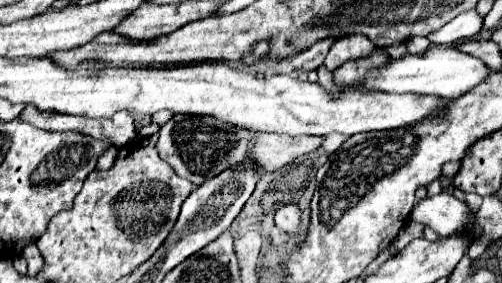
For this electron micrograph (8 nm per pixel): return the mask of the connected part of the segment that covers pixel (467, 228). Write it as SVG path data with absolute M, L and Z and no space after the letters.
M450 193L422 199L412 211L412 221L428 225L442 239L466 237L468 241L476 241L482 235L482 227L470 215L468 205Z

